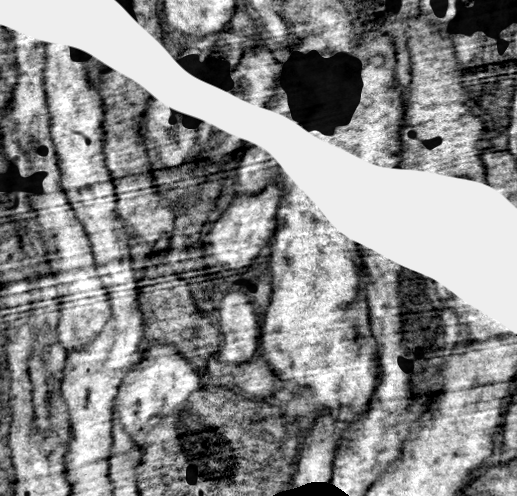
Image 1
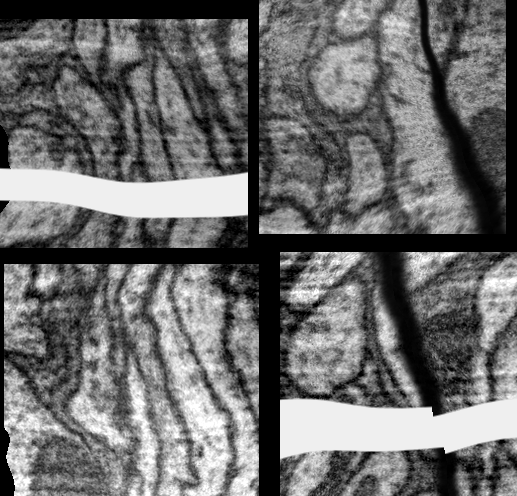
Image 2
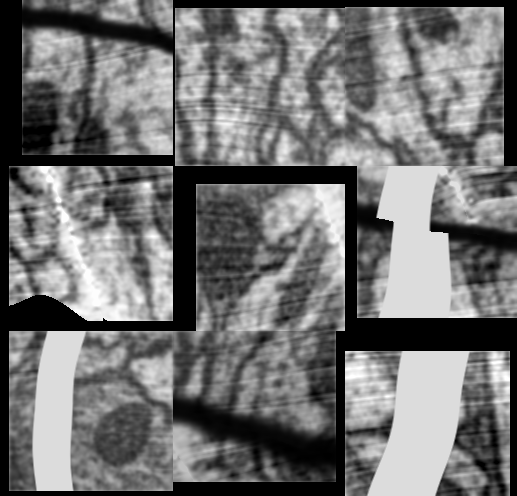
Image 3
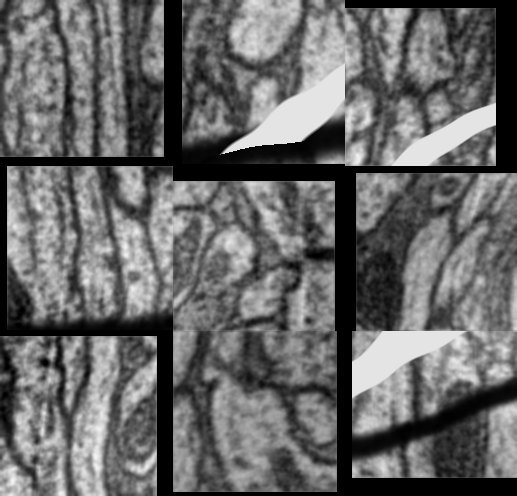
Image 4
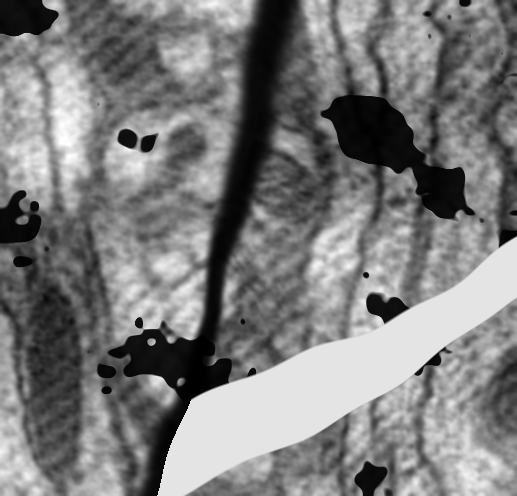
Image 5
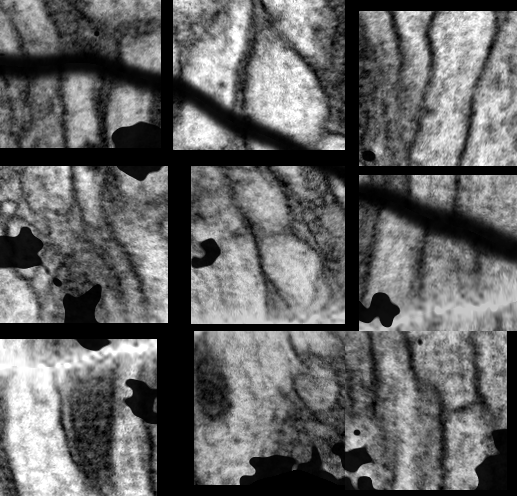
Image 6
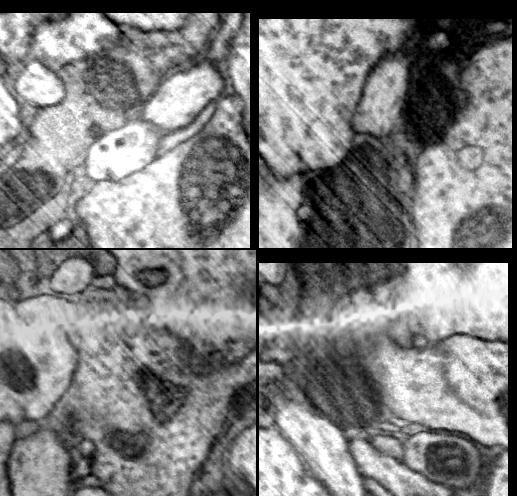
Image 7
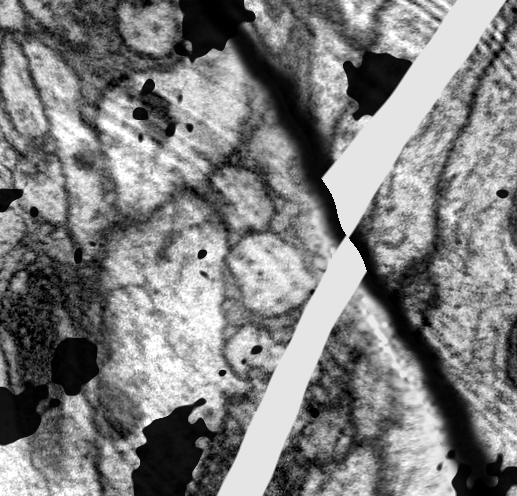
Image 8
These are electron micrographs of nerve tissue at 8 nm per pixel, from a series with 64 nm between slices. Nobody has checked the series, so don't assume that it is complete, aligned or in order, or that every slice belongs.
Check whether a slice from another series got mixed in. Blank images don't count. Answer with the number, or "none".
7

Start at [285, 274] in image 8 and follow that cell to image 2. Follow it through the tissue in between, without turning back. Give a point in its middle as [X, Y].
[347, 71]

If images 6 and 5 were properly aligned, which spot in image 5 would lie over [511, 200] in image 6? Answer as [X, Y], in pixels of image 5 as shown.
[490, 183]

